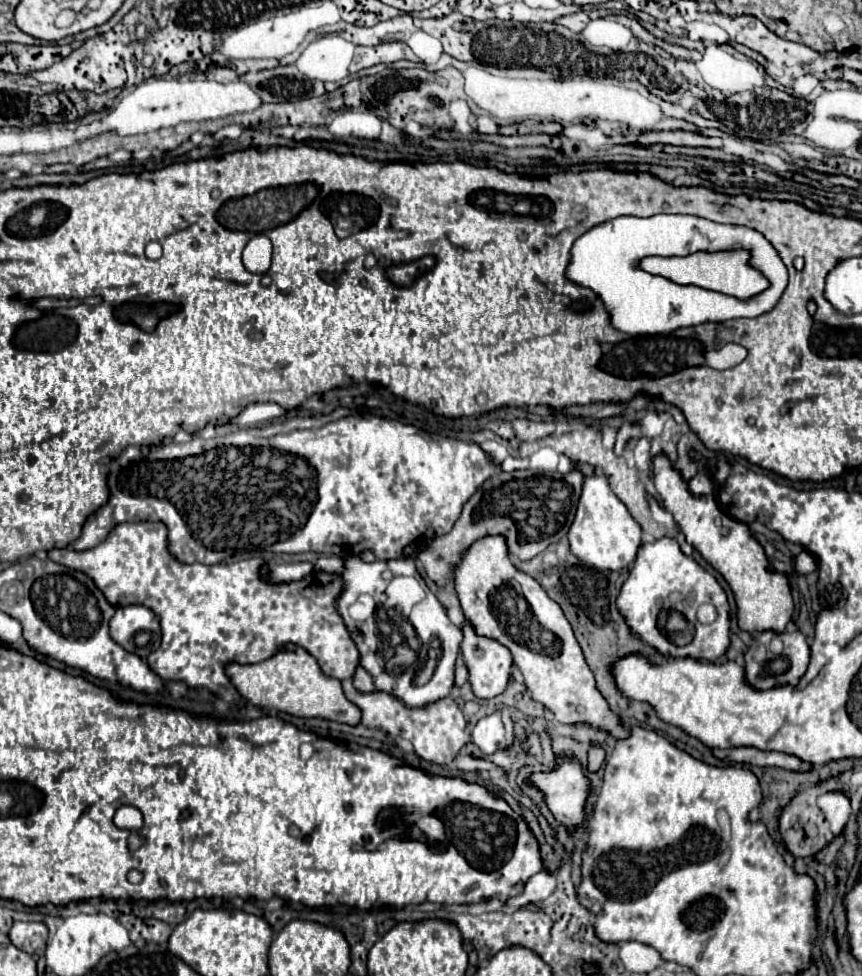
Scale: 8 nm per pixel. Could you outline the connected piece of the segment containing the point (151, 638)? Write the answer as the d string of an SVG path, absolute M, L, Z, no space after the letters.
M142 605L118 607L110 619L110 635L128 653L146 659L160 645L160 621Z

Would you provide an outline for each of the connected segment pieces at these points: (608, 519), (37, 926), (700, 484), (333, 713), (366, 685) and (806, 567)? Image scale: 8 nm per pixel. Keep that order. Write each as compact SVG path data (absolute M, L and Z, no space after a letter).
M602 473L584 479L582 497L574 523L568 531L570 551L589 568L596 571L620 571L634 563L636 551L640 547L642 529L636 527L630 511L624 503L610 491L610 485Z
M14 923L8 935L18 949L30 953L32 957L40 957L46 947L48 927L44 923Z
M700 471L696 477L692 477L688 485L690 485L690 491L692 491L694 495L708 495L708 493L714 491L714 481L712 481L712 477L706 475L706 473L702 473L702 471Z
M298 645L280 649L274 657L254 665L230 663L226 667L226 675L230 677L238 693L252 705L286 711L296 717L320 717L320 719L332 719L348 725L360 723L360 709L346 699L340 681L326 677L320 671L318 661Z
M354 673L354 681L356 681L356 689L362 691L362 693L370 693L370 691L376 689L374 681L368 673Z
M802 551L802 553L796 557L796 561L794 561L794 571L796 571L798 575L804 575L804 573L810 573L810 571L814 571L814 569L816 569L814 557L812 557L808 551Z

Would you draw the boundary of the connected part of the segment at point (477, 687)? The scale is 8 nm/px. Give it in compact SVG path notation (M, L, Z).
M470 623L462 627L462 633L464 641L460 645L460 651L470 673L470 685L474 695L480 699L500 695L510 681L510 651L490 637L478 637Z

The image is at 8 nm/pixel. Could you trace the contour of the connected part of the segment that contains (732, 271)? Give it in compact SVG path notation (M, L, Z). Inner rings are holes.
M742 249L720 251L720 253L700 251L700 253L694 253L688 257L646 257L646 259L642 259L640 267L652 275L662 275L680 285L698 285L704 289L714 289L714 291L720 291L726 295L736 295L742 299L766 289L766 279L748 265L748 253Z

